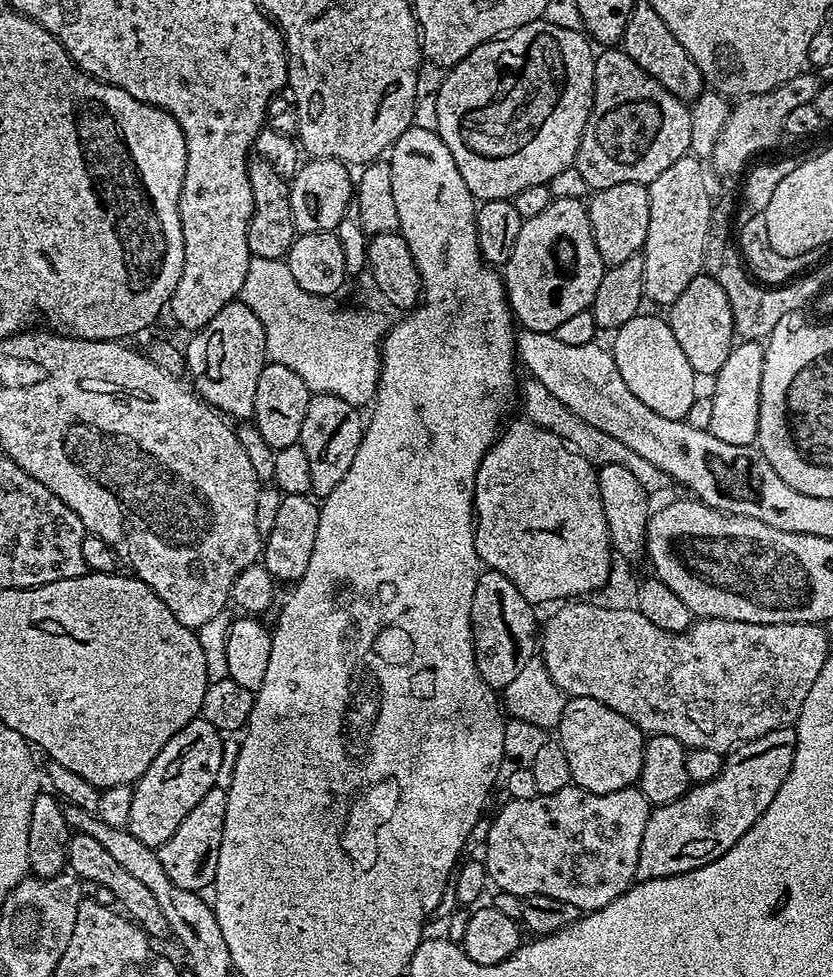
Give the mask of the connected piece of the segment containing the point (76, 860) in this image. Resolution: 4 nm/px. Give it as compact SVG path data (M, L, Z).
M76 832L69 839L67 867L81 881L87 882L89 885L106 886L106 890L114 893L117 905L123 909L128 919L133 924L139 924L149 937L167 937L169 935L166 917L162 914L162 909L158 907L158 901L154 899L154 894L150 894L150 889L140 879L132 877L94 838L90 838L84 832Z

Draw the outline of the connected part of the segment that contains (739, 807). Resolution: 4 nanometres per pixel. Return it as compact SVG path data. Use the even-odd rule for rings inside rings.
M795 727L775 728L731 749L714 779L693 783L676 800L655 805L642 834L637 877L653 880L677 876L726 854L774 800L796 756Z

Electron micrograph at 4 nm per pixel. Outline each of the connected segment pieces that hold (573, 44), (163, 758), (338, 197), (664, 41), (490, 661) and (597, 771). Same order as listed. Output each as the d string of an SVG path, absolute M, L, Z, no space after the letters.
M541 18L515 28L513 32L507 33L497 39L487 40L482 46L478 46L466 59L451 65L448 77L440 84L440 89L435 89L436 108L434 111L434 131L440 136L450 150L454 158L454 166L458 166L458 174L462 174L462 182L470 190L470 194L477 201L485 200L511 200L522 190L539 184L549 185L556 175L561 174L567 168L573 167L575 152L578 150L579 142L584 136L584 127L588 124L588 116L592 112L592 91L594 90L594 59L593 45L585 36L583 31L574 28L563 28L557 24L550 24Z
M202 718L192 720L162 750L158 750L158 758L150 762L150 766L136 781L132 790L130 804L130 822L127 830L138 838L138 842L146 842L146 846L159 849L182 826L186 814L206 798L210 789L217 787L220 771L224 768L225 737Z
M312 158L309 164L301 163L290 181L292 189L286 192L290 202L290 214L294 218L297 233L330 232L350 210L354 200L354 176L349 165L342 160Z
M636 2L632 5L632 13L626 22L626 30L622 37L622 50L647 76L653 76L671 96L677 96L682 101L692 102L701 92L705 91L706 81L698 66L690 58L690 54L670 34L670 26L658 18L658 10L646 2Z
M491 570L481 571L474 586L474 598L470 602L472 645L476 655L478 674L494 690L503 690L517 677L522 665L520 644L516 640L528 640L536 632L532 618L533 605L527 596L506 578L506 574Z
M574 696L565 702L565 709L558 725L558 743L566 754L566 762L570 762L572 784L577 788L585 788L594 794L610 794L614 790L635 785L640 778L642 758L644 757L645 733L630 718L626 718L610 706L585 696Z

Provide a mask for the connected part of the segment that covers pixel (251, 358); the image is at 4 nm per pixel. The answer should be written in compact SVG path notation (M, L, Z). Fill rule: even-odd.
M238 298L231 300L210 318L198 336L204 339L204 356L189 355L186 360L186 372L192 375L191 387L196 396L225 417L237 416L237 421L247 421L254 410L254 390L258 390L258 378L268 355L258 314Z

